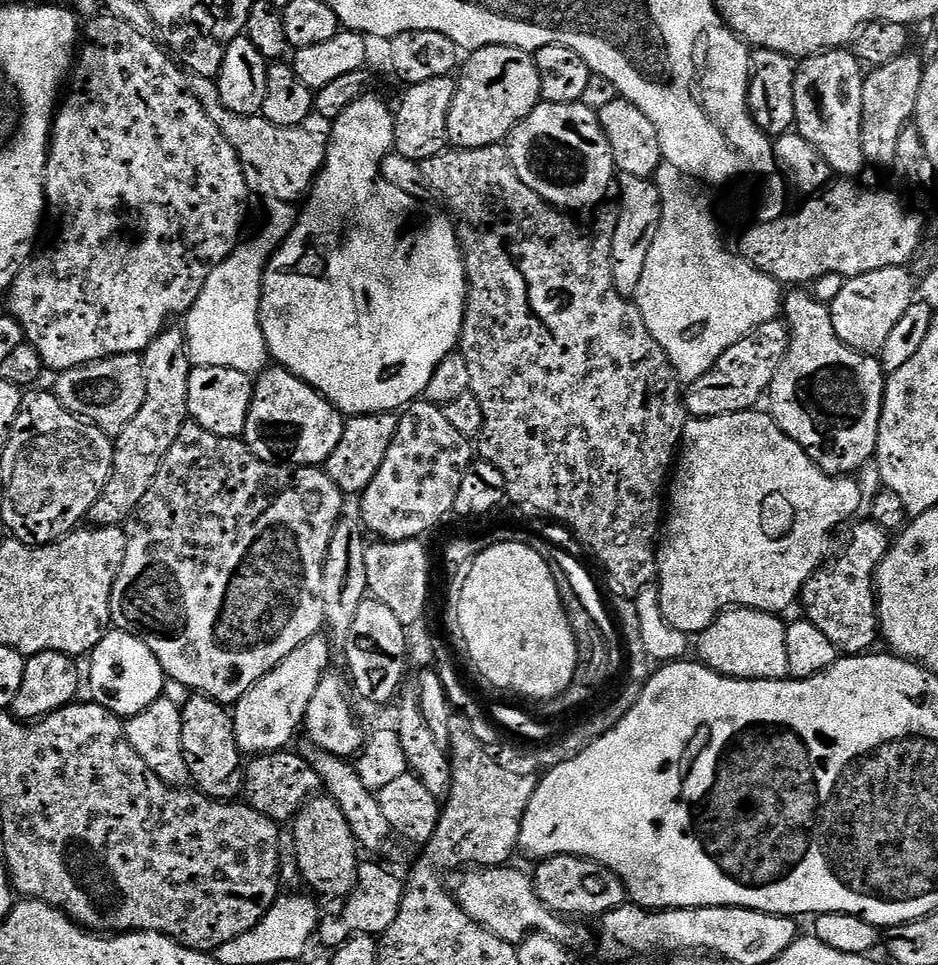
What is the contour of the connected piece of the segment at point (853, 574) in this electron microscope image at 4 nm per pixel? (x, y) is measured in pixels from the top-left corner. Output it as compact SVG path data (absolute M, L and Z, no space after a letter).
M875 522L851 525L848 545L840 561L832 569L821 570L812 577L808 596L807 619L818 626L841 653L858 656L873 651L878 640L880 618L878 615L877 572L890 551L889 533Z

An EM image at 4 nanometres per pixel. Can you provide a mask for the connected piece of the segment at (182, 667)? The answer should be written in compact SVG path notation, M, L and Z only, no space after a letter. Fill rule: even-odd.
M184 424L174 446L170 446L146 498L140 503L136 529L131 529L126 558L112 587L112 624L119 631L138 636L142 642L146 642L146 646L150 646L158 658L167 679L176 680L182 687L201 696L209 696L219 704L235 705L264 675L278 667L292 651L325 627L324 563L334 530L345 515L344 500L345 493L328 477L323 467L268 464L259 460L243 439L215 436L197 424Z

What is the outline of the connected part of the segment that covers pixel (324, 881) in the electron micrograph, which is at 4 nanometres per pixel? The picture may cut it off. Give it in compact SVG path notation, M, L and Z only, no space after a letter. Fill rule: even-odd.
M313 798L296 813L292 828L292 840L296 843L296 864L300 867L300 872L304 875L304 880L313 888L311 891L317 897L320 896L340 896L347 898L351 896L353 888L358 883L360 875L360 865L362 863L362 852L358 847L354 834L350 830L350 822L346 814L330 798Z

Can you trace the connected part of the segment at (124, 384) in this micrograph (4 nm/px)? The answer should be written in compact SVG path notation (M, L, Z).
M139 355L111 356L105 360L95 360L89 364L83 364L77 368L71 368L66 372L61 372L55 377L56 388L54 395L70 410L75 416L79 416L88 421L98 430L102 430L107 436L117 437L134 422L134 414L142 410L142 402L146 402L146 374L144 373L144 361Z

